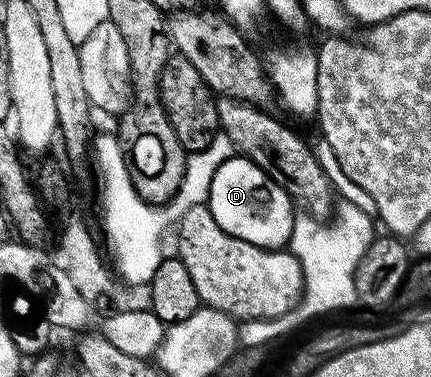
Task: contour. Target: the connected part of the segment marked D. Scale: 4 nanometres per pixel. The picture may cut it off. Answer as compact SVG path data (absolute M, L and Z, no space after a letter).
M226 159L217 173L213 173L213 185L207 194L206 205L213 213L217 225L221 225L225 233L241 237L241 241L249 241L268 249L283 249L291 242L291 230L297 216L293 200L252 159Z

